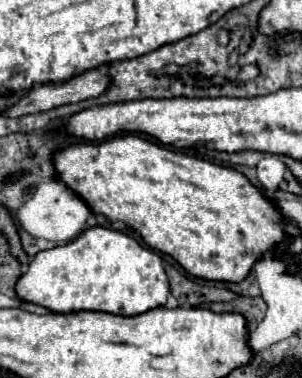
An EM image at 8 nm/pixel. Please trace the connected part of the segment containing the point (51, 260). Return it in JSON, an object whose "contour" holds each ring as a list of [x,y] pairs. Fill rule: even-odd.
{"contour":[[[101,226],[89,228],[73,242],[39,252],[29,270],[17,282],[17,296],[57,314],[71,312],[109,312],[137,316],[165,306],[169,280],[161,256],[143,248],[135,238]]]}

